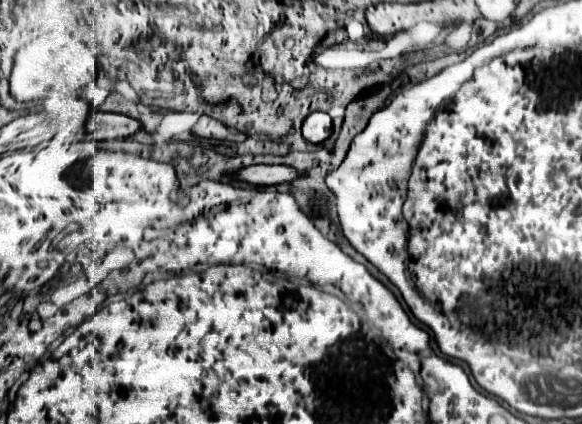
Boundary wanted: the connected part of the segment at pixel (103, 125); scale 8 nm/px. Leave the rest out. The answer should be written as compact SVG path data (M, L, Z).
M93 110L87 120L87 132L97 142L127 138L127 136L135 134L139 128L141 128L141 124L133 118L127 118L123 114L101 112L101 110Z

